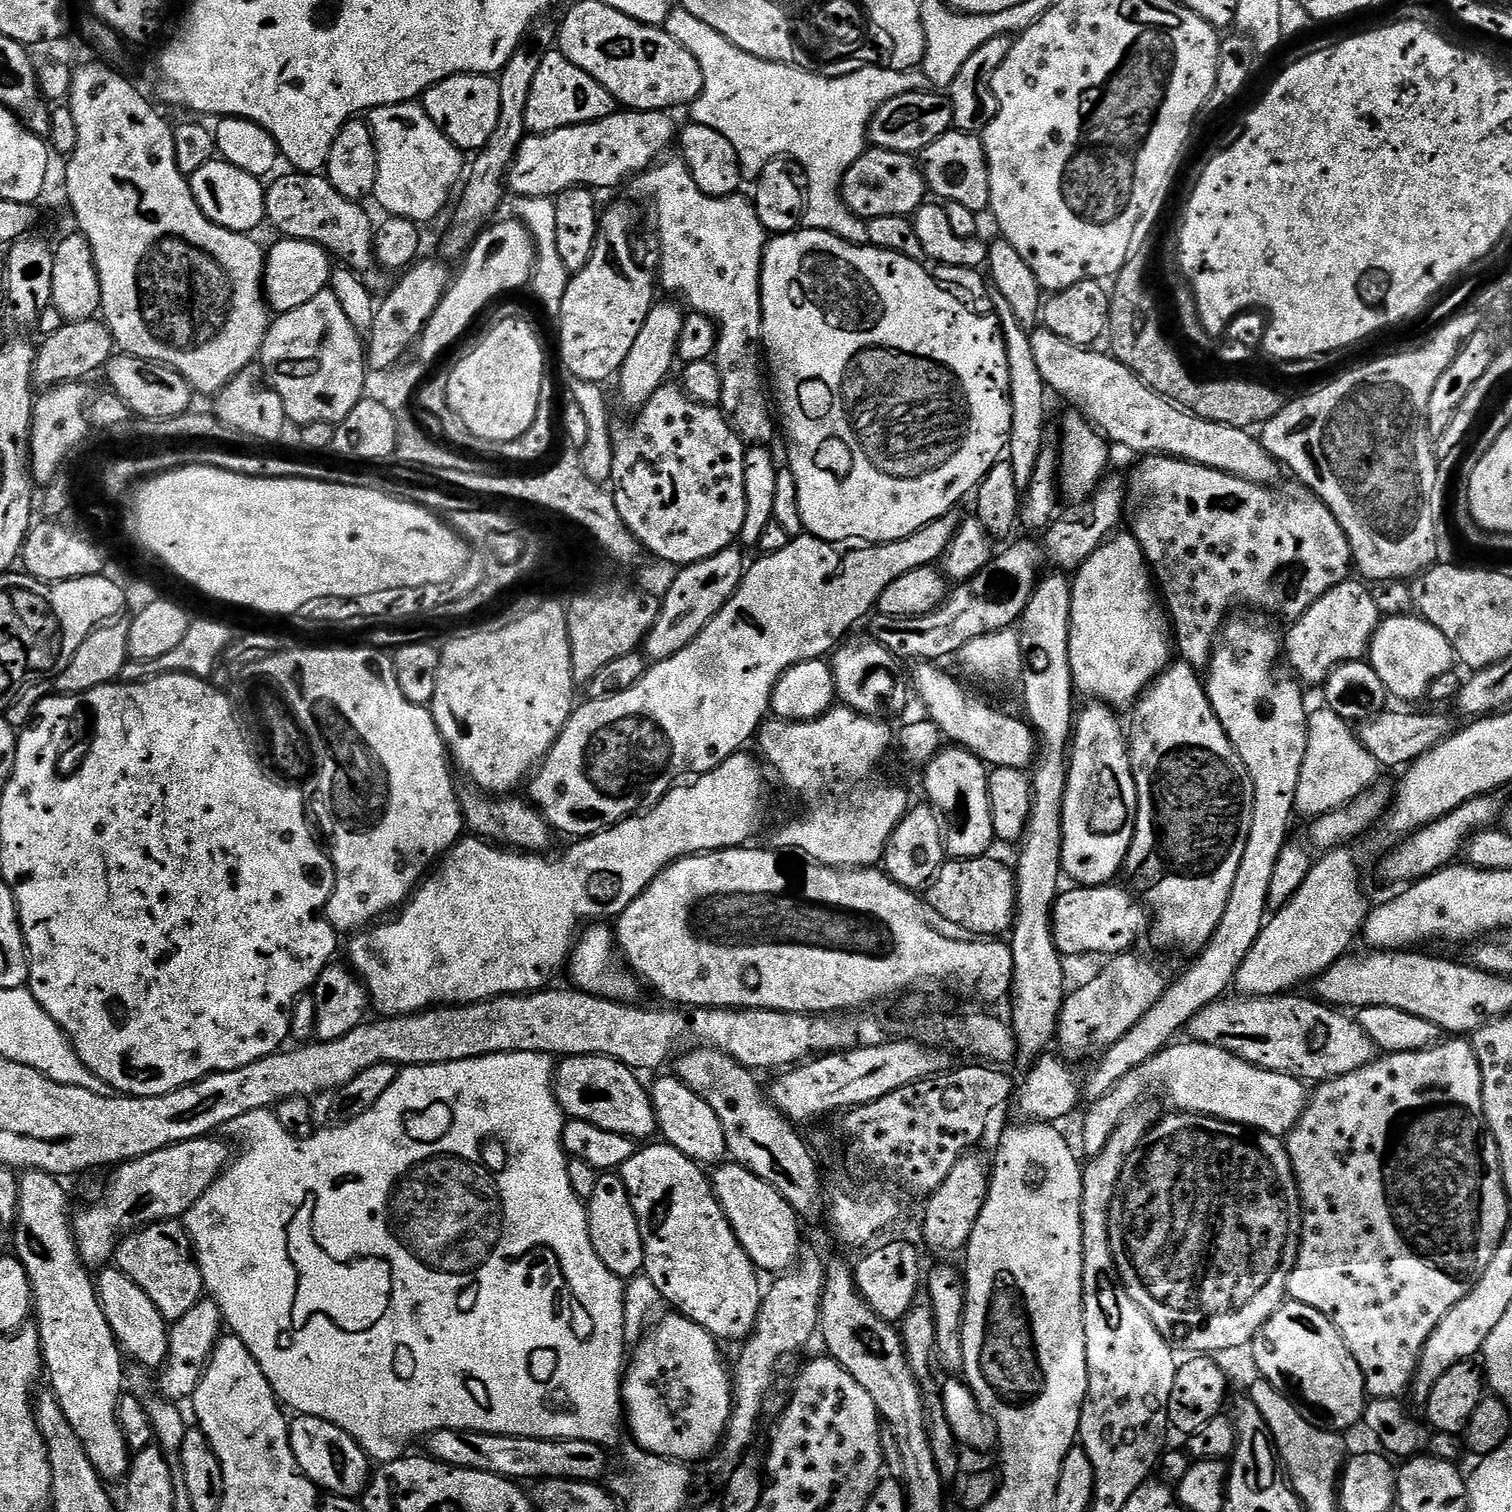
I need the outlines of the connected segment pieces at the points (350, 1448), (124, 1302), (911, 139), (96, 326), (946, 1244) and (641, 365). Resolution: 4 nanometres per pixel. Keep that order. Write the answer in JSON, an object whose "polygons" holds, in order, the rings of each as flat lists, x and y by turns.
{"polygons":[[[297,1415,295,1419,289,1423,288,1437,300,1470,311,1478,317,1489,325,1493,363,1497,370,1479,370,1458,364,1453,360,1443,337,1424,331,1424,322,1418]],[[105,1267,99,1276,95,1281,96,1291,106,1318,110,1322,110,1330,115,1334,123,1355,145,1369,159,1369,168,1358,169,1321,164,1319,158,1306,150,1302,146,1290,142,1290,142,1286,134,1286,134,1282,130,1282,130,1278,126,1278,126,1274,122,1274,119,1268]],[[936,90,907,92,898,94,898,98,890,98,872,115,868,123,868,139,874,148,919,154,952,127,952,101,947,95]],[[103,319,74,320,61,323,58,330,47,333,44,341,36,348,36,361,32,370,32,379,40,386,55,386,73,382,87,381,91,372,107,365,114,352,114,341]],[[972,1150,960,1157,958,1163,951,1170,946,1181,938,1191,927,1199,922,1224,922,1236,929,1250,940,1260,959,1257,966,1249,970,1234,973,1233,974,1222,982,1212,988,1197,989,1182,991,1180,991,1159,980,1150]],[[653,303,650,314,646,314,646,322,642,322,638,339,635,340,630,354,626,354,626,362,622,362,620,367,620,398,634,410,640,409,664,385,671,377,668,375,672,372,672,363,677,363,678,334,682,334,682,322,686,312,679,303,676,304]]]}

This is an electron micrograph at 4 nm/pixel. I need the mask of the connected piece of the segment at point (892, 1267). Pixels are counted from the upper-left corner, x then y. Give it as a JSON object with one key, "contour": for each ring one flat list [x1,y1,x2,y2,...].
{"contour":[[892,1240,881,1248,875,1248,868,1250,873,1252,865,1251,865,1256,855,1261,856,1285,874,1314,889,1322,903,1321,904,1315,911,1310,922,1292,920,1252,908,1240]]}

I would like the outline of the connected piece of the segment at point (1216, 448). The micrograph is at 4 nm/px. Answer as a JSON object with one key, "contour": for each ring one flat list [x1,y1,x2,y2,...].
{"contour":[[1042,326,1037,327,1031,337,1034,359,1045,384,1055,395,1057,392,1060,396,1069,396,1076,403,1073,405,1113,445,1121,444,1139,454,1176,456,1180,460,1228,472,1231,476,1241,476,1255,484,1272,486,1277,483,1275,480,1282,473,1280,461,1265,450,1249,429,1198,418,1158,394,1111,354,1103,356,1100,352,1092,352,1096,350,1091,347,1079,348]]}

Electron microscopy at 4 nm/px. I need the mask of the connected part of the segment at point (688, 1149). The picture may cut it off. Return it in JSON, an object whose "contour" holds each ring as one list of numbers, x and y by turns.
{"contour":[[668,1074,661,1080,650,1084,652,1105,656,1110,658,1132,667,1143,674,1145,679,1152,686,1154,701,1166,716,1166,728,1156,726,1134,722,1130,722,1122,690,1086,686,1086,674,1074]]}

